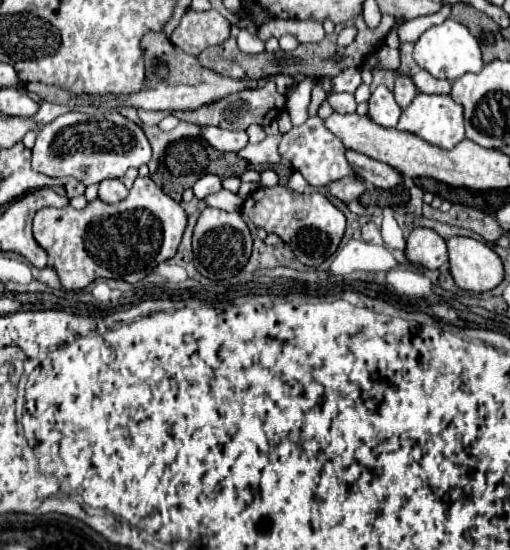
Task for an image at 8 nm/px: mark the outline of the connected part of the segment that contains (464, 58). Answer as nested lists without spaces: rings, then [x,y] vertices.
[[[450,18],[438,26],[428,28],[418,38],[418,42],[414,46],[414,60],[420,68],[428,70],[434,78],[446,78],[446,80],[456,80],[468,72],[480,72],[484,66],[476,38],[470,34],[470,30],[464,24],[454,22]]]

